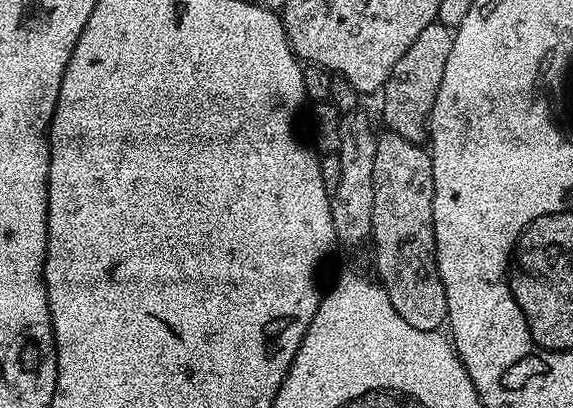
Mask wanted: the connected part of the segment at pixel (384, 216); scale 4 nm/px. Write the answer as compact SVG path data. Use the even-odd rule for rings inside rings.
M384 132L377 137L376 151L374 152L374 216L372 217L371 245L376 245L376 274L381 286L384 287L386 296L390 296L390 304L394 304L394 312L410 324L410 328L422 328L423 330L440 330L448 321L448 305L446 304L446 292L438 272L436 263L436 233L434 232L434 172L432 171L431 153L421 143L405 140L403 136L391 132Z

